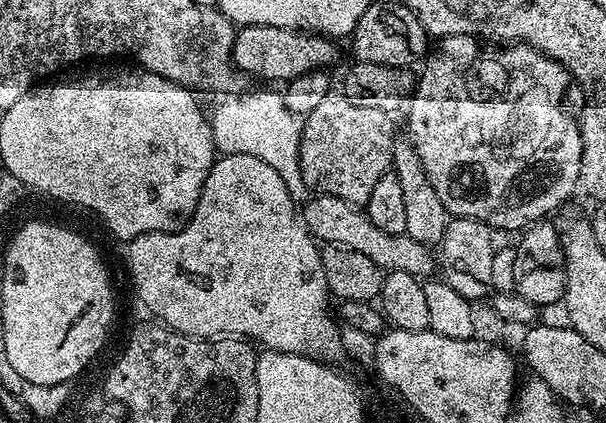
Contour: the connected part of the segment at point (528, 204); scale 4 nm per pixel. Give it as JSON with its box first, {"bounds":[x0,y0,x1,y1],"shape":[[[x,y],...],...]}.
{"bounds":[407,34,583,232],"shape":[[[452,34],[446,38],[436,39],[435,45],[428,51],[427,57],[424,59],[424,62],[426,61],[425,67],[422,68],[421,74],[419,70],[419,81],[416,83],[415,89],[407,102],[407,111],[409,110],[409,134],[407,134],[407,138],[408,141],[413,143],[415,152],[419,152],[419,160],[423,160],[423,168],[427,171],[427,180],[431,180],[431,188],[435,188],[435,193],[439,196],[439,200],[443,200],[446,211],[448,211],[450,215],[458,218],[478,218],[480,222],[486,222],[487,225],[497,232],[500,232],[500,230],[517,230],[516,232],[521,232],[532,226],[534,222],[542,221],[546,216],[549,216],[549,213],[551,213],[552,210],[559,209],[560,206],[572,196],[573,189],[576,191],[579,186],[579,164],[581,163],[581,152],[583,148],[581,127],[578,119],[574,117],[574,115],[572,118],[572,116],[561,107],[561,101],[565,98],[565,89],[567,89],[568,86],[571,86],[571,75],[568,74],[561,63],[556,62],[553,58],[548,58],[545,54],[540,54],[540,52],[533,46],[524,44],[505,44],[500,48],[493,48],[497,50],[484,50],[480,44],[482,45],[482,43],[471,34]]]}

